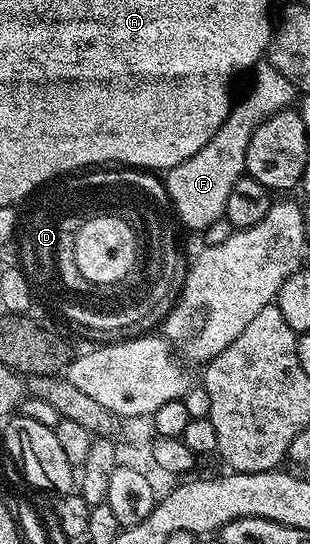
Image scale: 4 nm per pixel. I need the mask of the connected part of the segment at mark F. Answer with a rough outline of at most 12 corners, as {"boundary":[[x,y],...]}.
{"boundary":[[258,63],[253,88],[195,157],[164,172],[182,228],[223,218],[245,145],[294,84]]}

